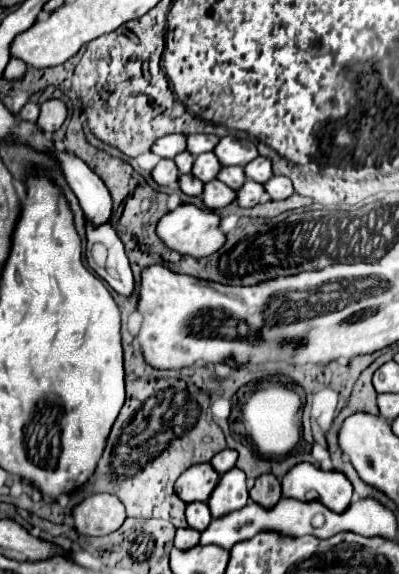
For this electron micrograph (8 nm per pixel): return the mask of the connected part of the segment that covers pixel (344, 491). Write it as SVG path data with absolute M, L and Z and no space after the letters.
M309 462L293 466L283 476L281 484L283 496L297 500L319 500L333 512L343 512L349 506L353 494L353 486L343 472L321 470Z

